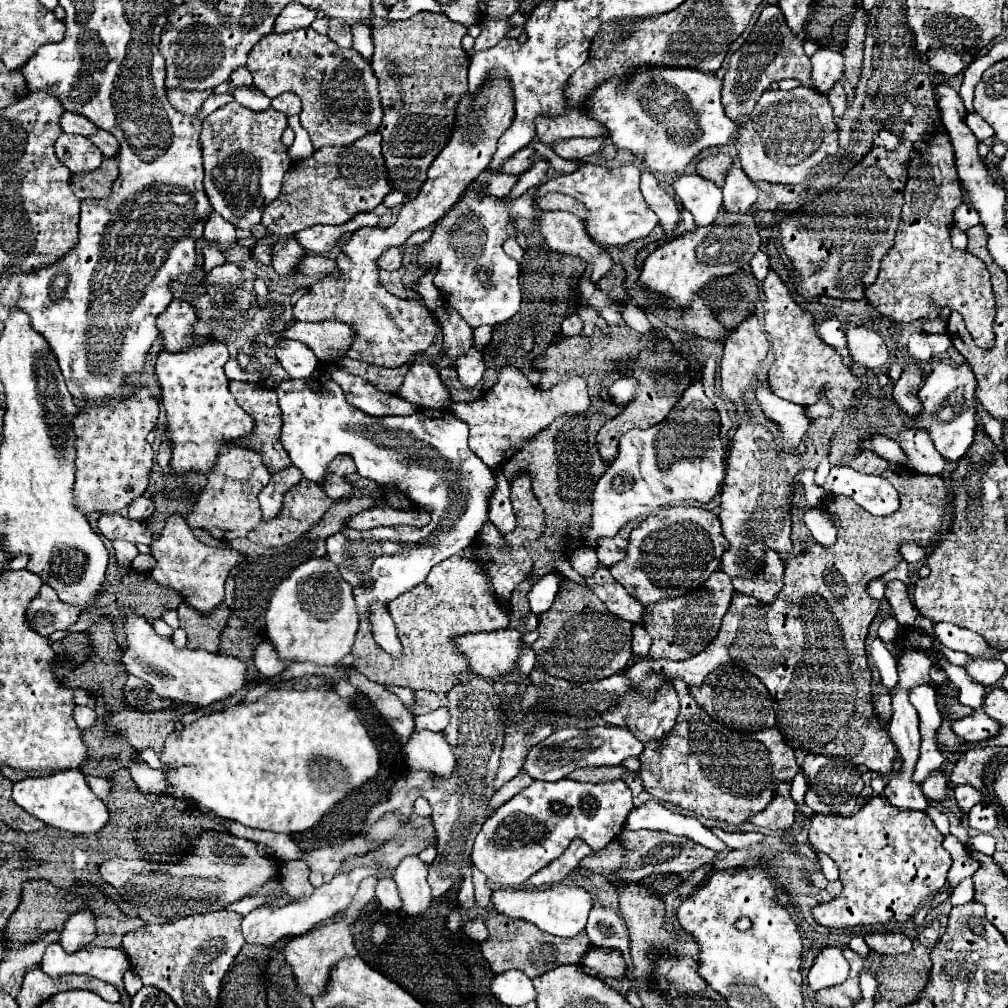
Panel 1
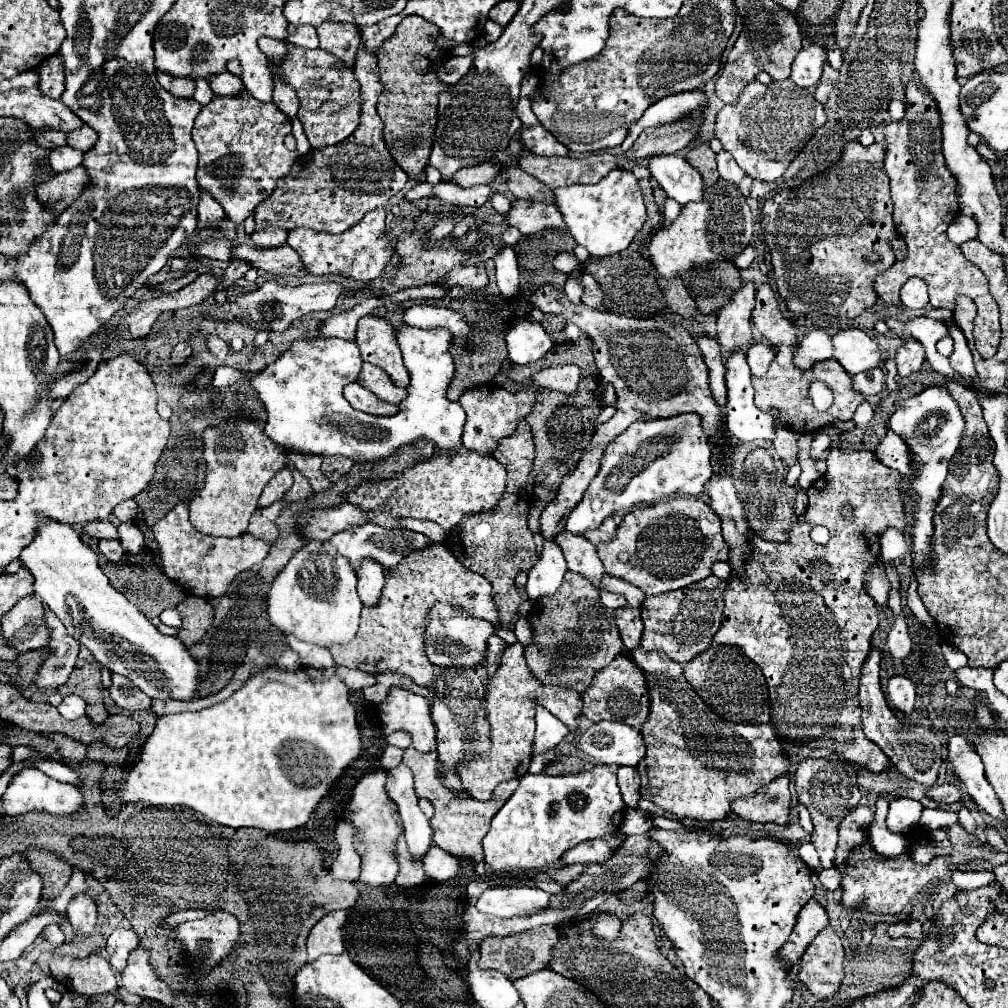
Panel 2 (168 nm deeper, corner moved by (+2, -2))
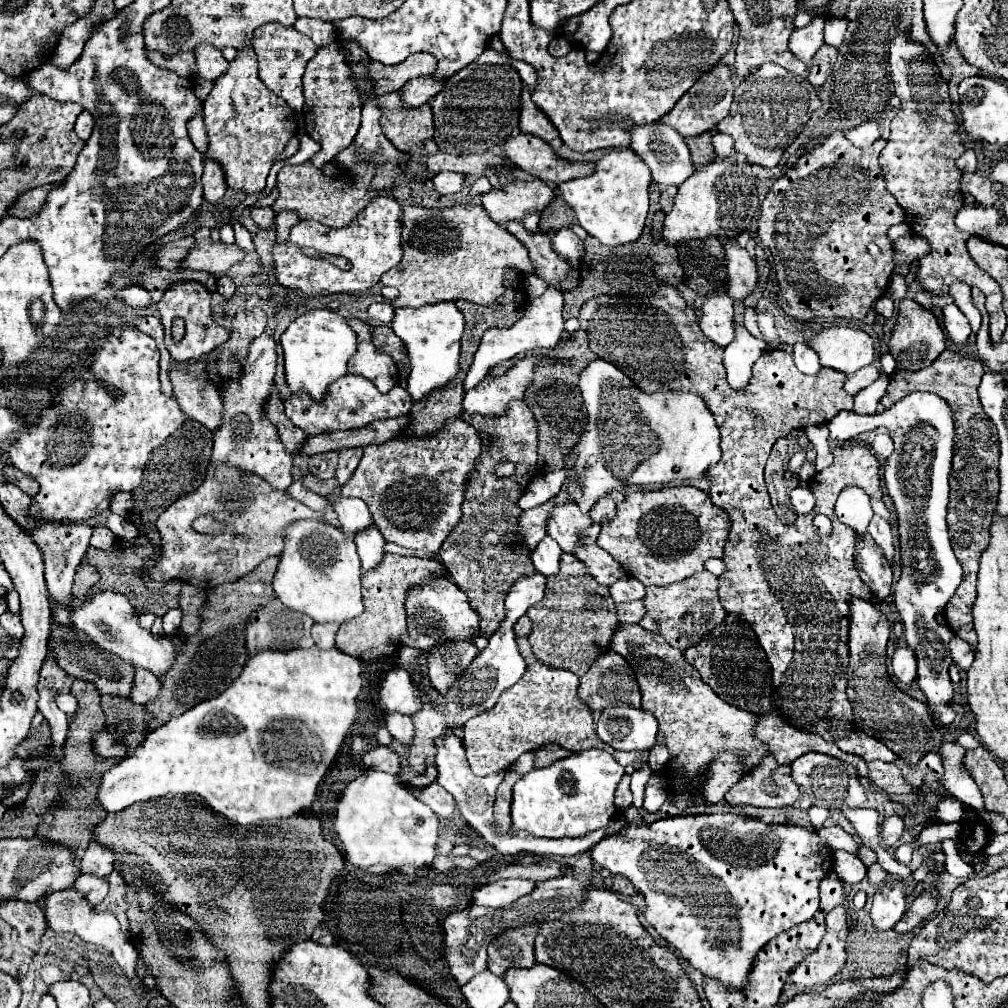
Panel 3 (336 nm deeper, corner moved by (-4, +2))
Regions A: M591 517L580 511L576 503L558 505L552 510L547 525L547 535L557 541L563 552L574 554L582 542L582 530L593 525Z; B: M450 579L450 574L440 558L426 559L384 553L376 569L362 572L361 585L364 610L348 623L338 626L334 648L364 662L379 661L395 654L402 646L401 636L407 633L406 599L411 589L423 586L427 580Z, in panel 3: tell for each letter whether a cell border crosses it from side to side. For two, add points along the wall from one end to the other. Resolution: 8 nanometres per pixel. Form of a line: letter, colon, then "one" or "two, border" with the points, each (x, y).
A: one
B: one

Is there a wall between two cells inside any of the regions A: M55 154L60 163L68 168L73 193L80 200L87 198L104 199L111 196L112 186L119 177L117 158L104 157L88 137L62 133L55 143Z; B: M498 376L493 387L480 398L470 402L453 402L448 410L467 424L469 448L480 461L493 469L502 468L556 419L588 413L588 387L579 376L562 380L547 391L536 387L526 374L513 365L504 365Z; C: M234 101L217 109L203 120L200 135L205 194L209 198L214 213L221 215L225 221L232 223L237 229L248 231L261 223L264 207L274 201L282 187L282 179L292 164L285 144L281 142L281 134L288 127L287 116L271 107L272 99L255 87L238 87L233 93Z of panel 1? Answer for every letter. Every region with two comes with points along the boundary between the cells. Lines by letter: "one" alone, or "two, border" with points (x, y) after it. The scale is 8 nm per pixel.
A: two, border (104, 157), (93, 170), (73, 177)
B: one
C: two, border (234, 100), (256, 112), (270, 108)

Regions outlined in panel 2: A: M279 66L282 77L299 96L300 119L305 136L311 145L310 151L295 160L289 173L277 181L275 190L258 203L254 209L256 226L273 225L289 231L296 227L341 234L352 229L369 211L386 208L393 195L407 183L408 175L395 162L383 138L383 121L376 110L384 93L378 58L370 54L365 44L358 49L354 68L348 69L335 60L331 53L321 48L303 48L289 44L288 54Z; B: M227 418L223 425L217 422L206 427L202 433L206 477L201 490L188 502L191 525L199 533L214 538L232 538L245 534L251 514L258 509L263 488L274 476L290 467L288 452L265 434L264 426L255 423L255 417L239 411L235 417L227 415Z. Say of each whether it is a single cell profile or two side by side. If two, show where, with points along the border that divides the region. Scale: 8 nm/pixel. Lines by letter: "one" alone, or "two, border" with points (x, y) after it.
A: two, border (353, 68), (360, 94), (358, 125), (337, 144), (311, 148)
B: one

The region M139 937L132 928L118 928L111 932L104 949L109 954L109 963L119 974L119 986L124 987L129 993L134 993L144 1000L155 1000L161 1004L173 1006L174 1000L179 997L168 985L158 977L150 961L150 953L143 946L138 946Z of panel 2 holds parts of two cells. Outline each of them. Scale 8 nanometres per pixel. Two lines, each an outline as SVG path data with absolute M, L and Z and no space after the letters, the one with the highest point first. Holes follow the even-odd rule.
M118 928L111 932L104 949L109 954L109 963L116 973L121 974L126 967L127 956L138 947L139 937L132 928Z
M138 946L132 949L127 956L125 969L119 974L119 986L144 1000L173 1006L178 994L158 977L149 961L150 953L146 948Z

